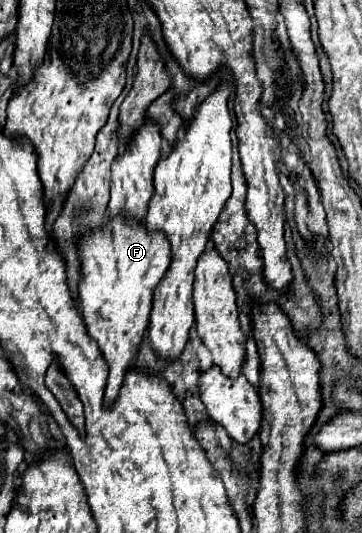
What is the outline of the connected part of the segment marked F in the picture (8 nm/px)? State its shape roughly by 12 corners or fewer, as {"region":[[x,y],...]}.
{"region":[[115,217],[83,237],[81,313],[117,399],[169,243]]}

